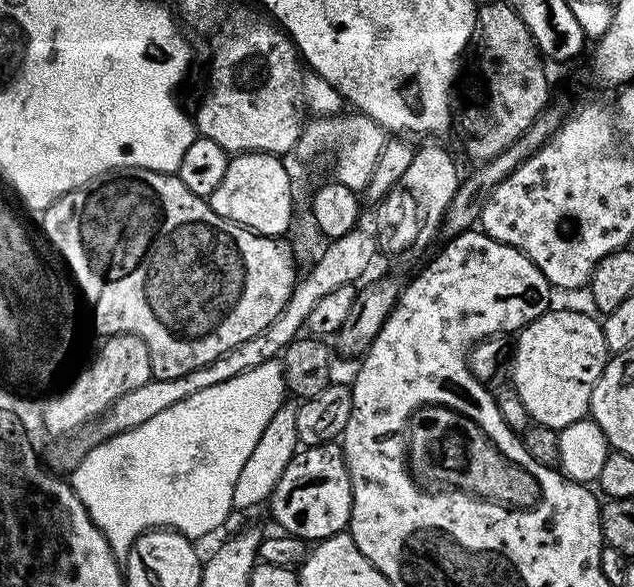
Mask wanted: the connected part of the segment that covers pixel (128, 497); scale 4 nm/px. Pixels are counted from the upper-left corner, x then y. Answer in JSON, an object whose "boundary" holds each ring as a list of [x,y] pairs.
{"boundary":[[[279,360],[251,367],[213,388],[201,388],[201,392],[193,392],[193,396],[173,404],[173,408],[157,412],[145,424],[104,438],[70,471],[71,487],[116,548],[130,547],[135,539],[156,528],[178,530],[186,538],[200,540],[233,514],[233,488],[237,488],[241,468],[245,468],[245,460],[257,448],[261,432],[269,428],[269,420],[285,405],[283,397],[288,394]]]}

